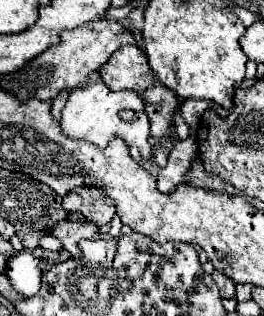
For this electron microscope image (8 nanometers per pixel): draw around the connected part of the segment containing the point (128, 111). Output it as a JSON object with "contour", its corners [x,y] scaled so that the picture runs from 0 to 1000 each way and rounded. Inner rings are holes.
{"contour":[[[390,259],[322,266],[284,278],[239,342],[231,373],[239,418],[269,437],[314,437],[360,449],[367,462],[398,462],[420,437],[466,437],[481,456],[519,456],[534,500],[572,506],[572,456],[564,456],[564,367],[549,354],[542,316],[504,285],[413,285]]]}

